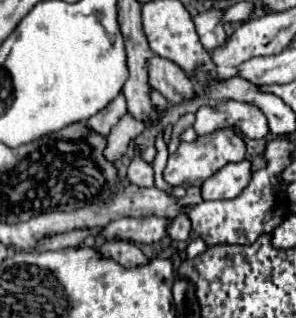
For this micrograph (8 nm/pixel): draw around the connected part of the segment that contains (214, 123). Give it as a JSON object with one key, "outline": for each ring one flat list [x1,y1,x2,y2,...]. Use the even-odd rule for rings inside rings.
{"outline":[[229,100,217,108,203,106,195,114,193,128,199,136,225,126,231,126,249,138,265,138,269,134,265,114,259,108,253,108,253,104,241,104,237,100]]}

